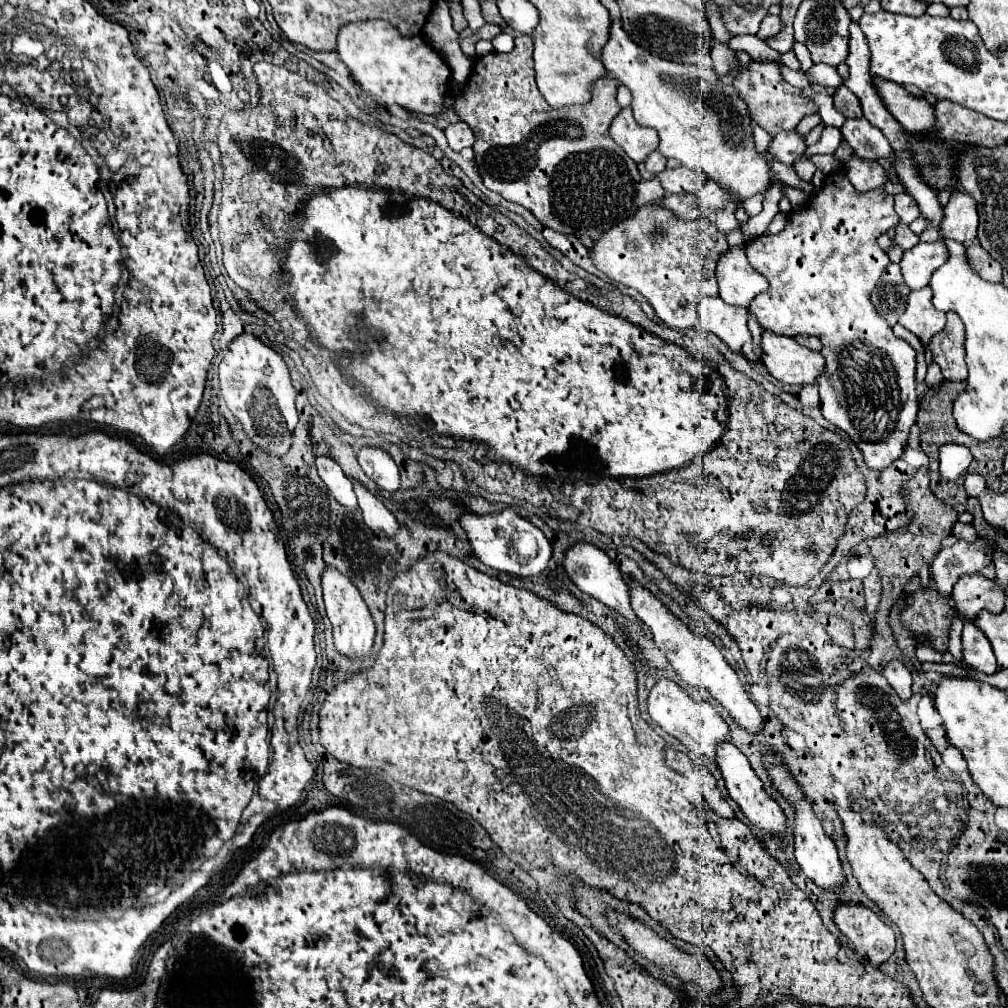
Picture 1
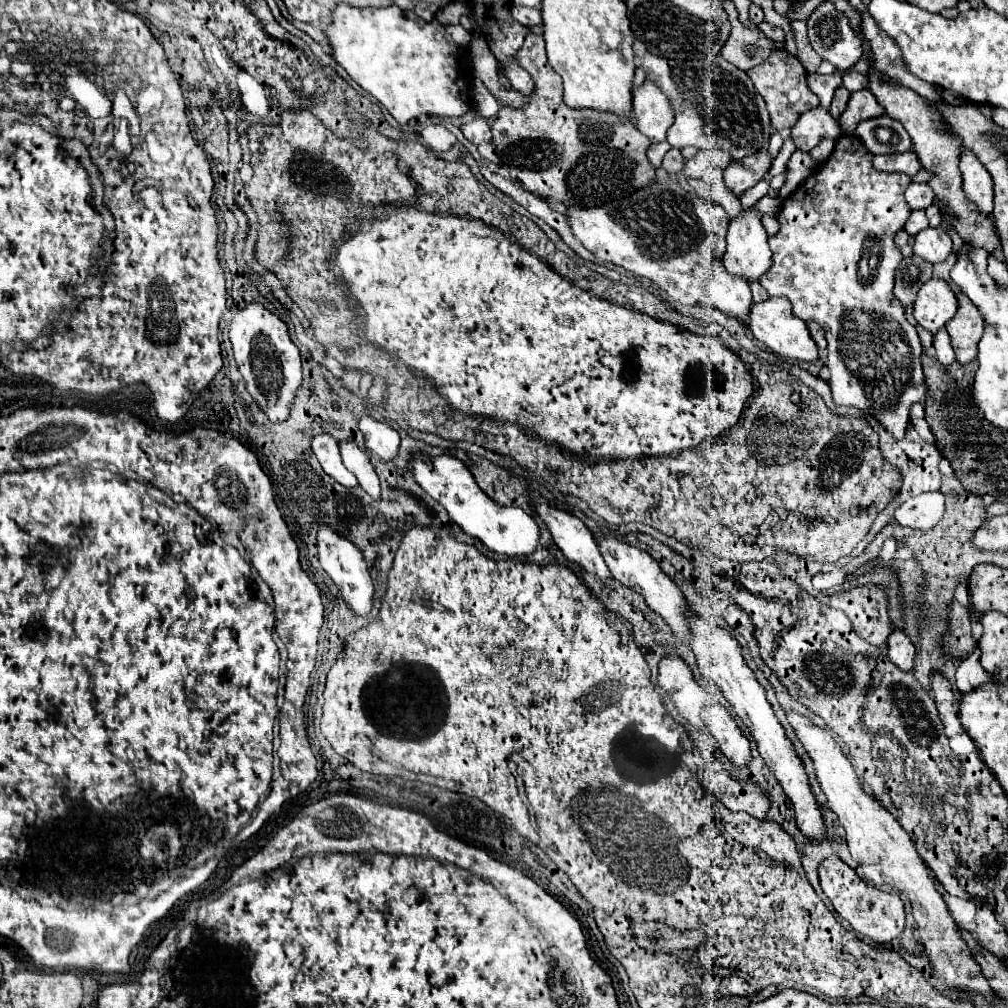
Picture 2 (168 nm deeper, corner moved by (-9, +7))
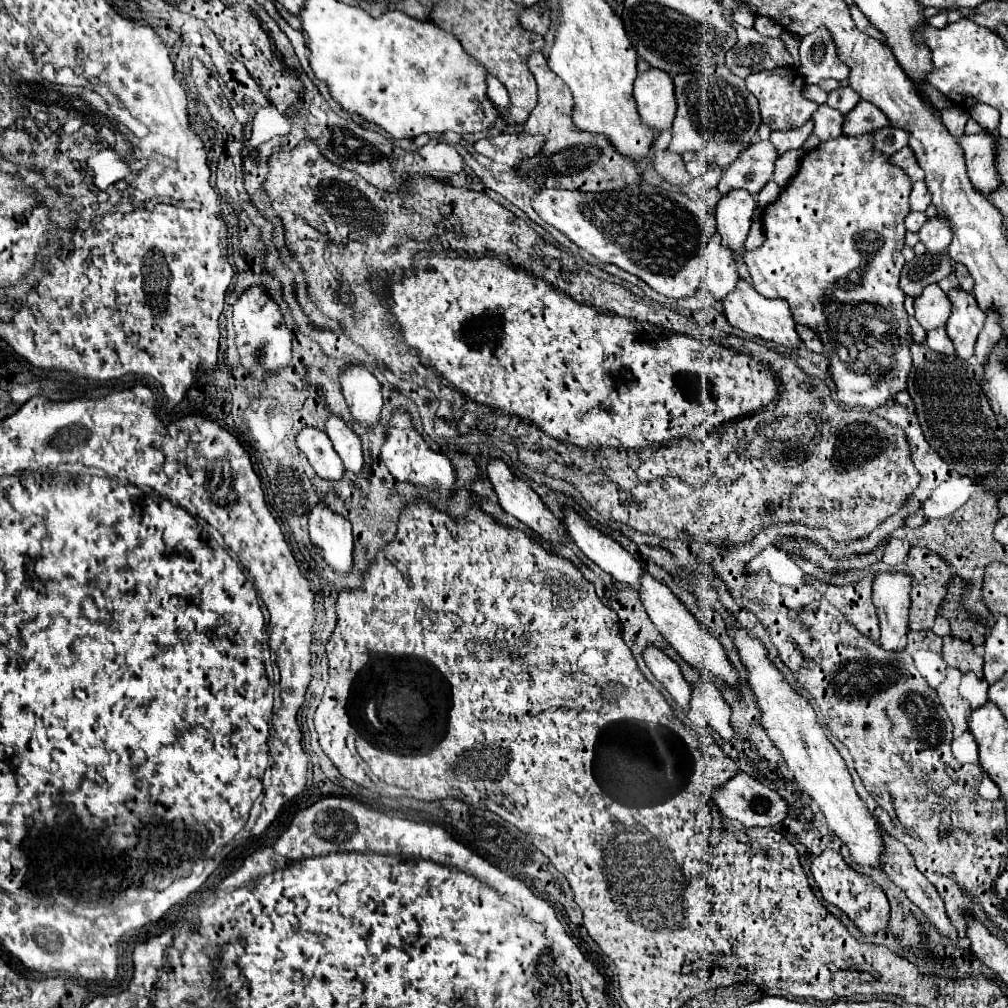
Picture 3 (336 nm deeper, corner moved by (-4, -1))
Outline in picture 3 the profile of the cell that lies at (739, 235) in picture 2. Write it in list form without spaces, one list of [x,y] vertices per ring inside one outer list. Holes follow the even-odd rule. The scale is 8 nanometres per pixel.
[[[732,189],[722,195],[716,205],[716,229],[722,243],[730,247],[732,253],[744,253],[744,241],[750,231],[754,207],[756,199],[746,189]]]

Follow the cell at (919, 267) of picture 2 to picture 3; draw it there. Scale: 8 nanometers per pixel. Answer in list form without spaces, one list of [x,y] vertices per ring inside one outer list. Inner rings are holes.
[[[946,249],[942,253],[924,253],[904,265],[900,275],[900,287],[906,295],[918,297],[918,293],[922,293],[926,285],[938,283],[940,279],[948,277],[952,269],[954,265]]]

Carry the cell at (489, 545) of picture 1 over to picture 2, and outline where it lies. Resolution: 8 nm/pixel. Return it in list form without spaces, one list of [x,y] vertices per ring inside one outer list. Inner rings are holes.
[[[415,455],[411,461],[411,471],[415,481],[435,499],[439,501],[449,517],[471,537],[479,539],[489,551],[507,555],[507,557],[521,557],[521,555],[533,555],[537,551],[541,531],[537,521],[523,511],[521,507],[505,507],[489,499],[475,483],[469,469],[451,455],[439,455],[439,457],[427,457],[427,455]]]

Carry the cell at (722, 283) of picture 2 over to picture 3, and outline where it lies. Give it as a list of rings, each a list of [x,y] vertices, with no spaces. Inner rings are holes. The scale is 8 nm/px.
[[[716,233],[706,245],[704,287],[714,295],[714,299],[720,299],[736,287],[736,281],[738,281],[738,271],[732,253],[722,245]]]

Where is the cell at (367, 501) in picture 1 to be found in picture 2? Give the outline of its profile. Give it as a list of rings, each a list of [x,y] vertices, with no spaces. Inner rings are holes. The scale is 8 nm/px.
[[[345,441],[339,445],[341,447],[341,457],[345,467],[359,479],[359,485],[369,493],[369,497],[379,503],[381,501],[381,487],[379,487],[379,477],[369,463],[369,455],[363,453],[355,443]]]

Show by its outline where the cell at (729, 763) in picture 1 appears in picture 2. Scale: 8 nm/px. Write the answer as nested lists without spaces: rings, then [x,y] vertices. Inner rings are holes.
[[[711,703],[703,711],[703,721],[711,729],[713,737],[719,743],[721,753],[737,767],[747,769],[751,763],[751,751],[749,741],[743,735],[743,731],[737,727],[737,723],[731,719],[727,709],[721,703]]]

